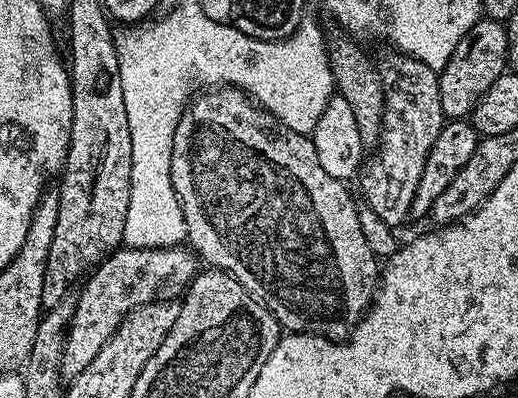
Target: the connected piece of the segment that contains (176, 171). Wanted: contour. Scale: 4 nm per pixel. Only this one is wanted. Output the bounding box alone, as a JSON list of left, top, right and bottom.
[171,86,379,342]

